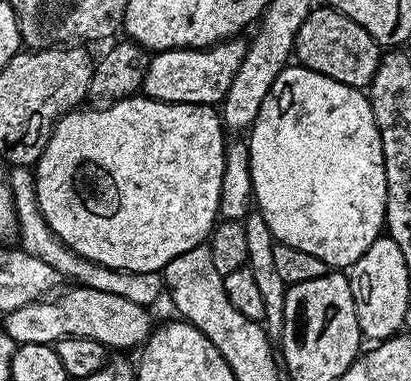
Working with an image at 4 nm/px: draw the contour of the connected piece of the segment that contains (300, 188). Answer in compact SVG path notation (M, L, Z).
M289 65L284 68L282 73L278 73L278 77L274 81L274 85L270 85L270 93L266 93L266 101L262 101L262 109L258 109L258 117L253 121L250 130L247 132L246 140L249 149L249 169L252 174L252 194L254 196L255 206L258 208L260 215L266 221L266 225L270 225L270 233L277 243L285 243L286 245L294 245L294 249L302 249L306 253L321 259L329 269L347 269L354 265L354 261L358 261L358 257L362 257L362 253L366 253L366 249L370 249L370 245L374 245L376 239L381 238L382 232L386 227L386 216L388 213L388 186L386 185L386 173L384 172L384 154L382 153L382 137L378 125L374 121L374 113L372 106L368 100L367 94L361 88L351 87L350 85L342 85L342 81L334 81L330 77L326 77L322 73L314 73L310 69L299 65Z

